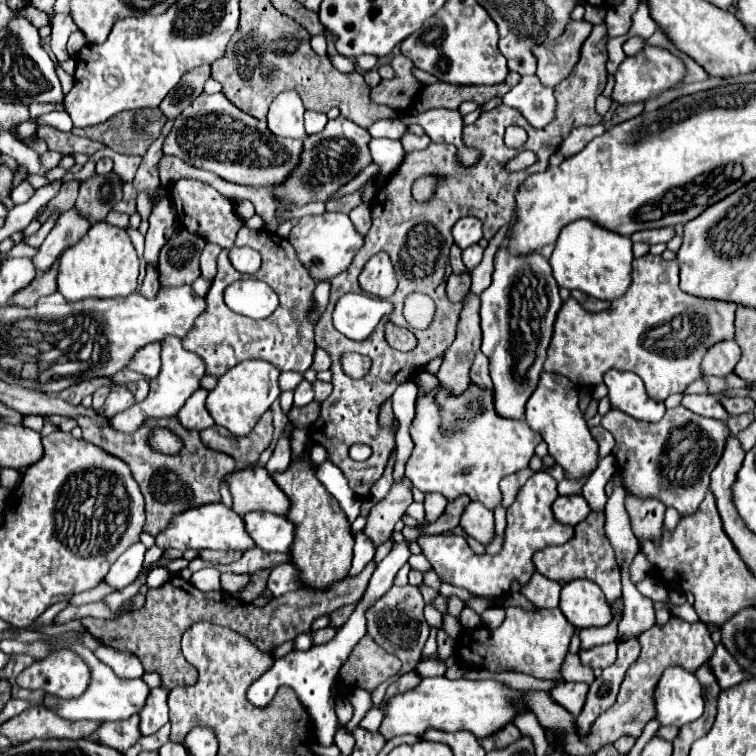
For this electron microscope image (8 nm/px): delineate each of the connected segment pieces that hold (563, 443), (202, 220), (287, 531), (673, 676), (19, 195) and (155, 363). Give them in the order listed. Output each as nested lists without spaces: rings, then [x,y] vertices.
[[[543,372],[539,388],[529,398],[525,412],[529,428],[541,434],[541,438],[547,442],[549,456],[553,456],[559,466],[563,466],[567,480],[587,478],[599,464],[599,446],[591,436],[577,402],[579,402],[579,388],[575,388],[575,384],[571,384],[565,376]]]
[[[181,178],[171,188],[171,200],[175,202],[177,216],[189,232],[197,232],[199,236],[207,236],[209,242],[219,244],[221,248],[233,248],[233,240],[237,230],[243,226],[243,220],[237,216],[235,206],[229,198],[219,194],[213,186],[195,180],[195,178]]]
[[[247,512],[243,522],[257,548],[265,552],[289,552],[295,528],[285,516],[275,516],[269,512]]]
[[[667,668],[667,672],[663,672],[657,684],[655,702],[657,720],[661,724],[673,724],[677,728],[697,720],[703,714],[705,706],[703,692],[695,680],[695,674],[683,668]]]
[[[21,182],[19,184],[19,188],[15,188],[13,192],[11,192],[11,200],[15,202],[15,204],[25,204],[31,196],[35,194],[35,188],[31,186],[31,182]]]
[[[147,344],[147,348],[141,348],[129,368],[145,374],[147,378],[155,378],[161,370],[161,344]]]

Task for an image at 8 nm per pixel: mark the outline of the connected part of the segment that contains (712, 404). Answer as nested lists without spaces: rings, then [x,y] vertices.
[[[685,394],[683,396],[683,406],[689,408],[691,412],[699,414],[699,416],[707,416],[707,418],[715,418],[715,420],[727,420],[729,414],[727,410],[721,406],[721,402],[715,396],[709,394]]]

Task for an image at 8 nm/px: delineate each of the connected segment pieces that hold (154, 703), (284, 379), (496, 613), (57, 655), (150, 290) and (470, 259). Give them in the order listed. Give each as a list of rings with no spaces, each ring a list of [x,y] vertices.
[[[153,688],[151,690],[151,700],[147,700],[141,716],[141,736],[151,736],[159,728],[163,728],[169,722],[167,716],[167,690],[165,688]]]
[[[283,372],[279,376],[279,386],[281,386],[281,390],[295,390],[301,380],[303,380],[303,374],[299,374],[299,372]]]
[[[493,606],[493,608],[489,608],[489,610],[485,610],[483,614],[481,614],[481,620],[483,620],[483,624],[487,626],[487,628],[497,628],[503,620],[505,620],[505,610],[503,608],[499,608],[499,606]]]
[[[59,650],[17,676],[17,686],[43,690],[57,698],[77,698],[91,682],[89,666],[73,652]]]
[[[147,268],[147,276],[145,276],[143,286],[141,286],[141,290],[145,292],[143,296],[155,296],[155,288],[159,288],[157,272],[151,272],[151,268]]]
[[[473,244],[471,248],[465,248],[465,250],[461,252],[461,256],[463,256],[463,264],[465,264],[469,270],[473,270],[473,268],[481,262],[481,258],[483,258],[483,248],[481,248],[479,244]]]

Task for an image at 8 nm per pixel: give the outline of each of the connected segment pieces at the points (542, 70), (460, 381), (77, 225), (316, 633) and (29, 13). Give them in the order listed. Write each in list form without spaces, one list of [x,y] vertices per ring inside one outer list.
[[[585,20],[569,22],[559,38],[545,40],[533,48],[533,56],[537,58],[535,74],[543,86],[557,86],[565,74],[573,70],[579,62],[581,44],[587,40],[591,28],[593,26]]]
[[[467,294],[463,300],[463,312],[457,326],[457,338],[445,352],[443,364],[437,372],[439,386],[449,390],[451,396],[459,396],[469,388],[469,368],[481,346],[479,328],[479,298]]]
[[[71,208],[69,212],[65,212],[57,218],[53,230],[41,244],[39,254],[33,258],[37,272],[45,272],[47,268],[51,268],[51,264],[57,260],[57,256],[63,250],[67,250],[69,246],[73,246],[77,240],[81,240],[85,236],[85,232],[89,230],[91,224],[87,224],[87,220],[83,220],[83,216],[79,216],[73,210],[75,208]]]
[[[327,626],[327,628],[323,628],[323,630],[313,630],[313,632],[311,632],[313,646],[319,646],[319,644],[327,644],[327,642],[331,642],[333,636],[337,634],[337,630],[339,630],[339,628],[335,628],[335,626]]]
[[[27,6],[23,16],[27,16],[27,18],[37,26],[37,28],[41,28],[41,26],[51,26],[51,16],[49,16],[47,12],[37,10],[35,6]]]

